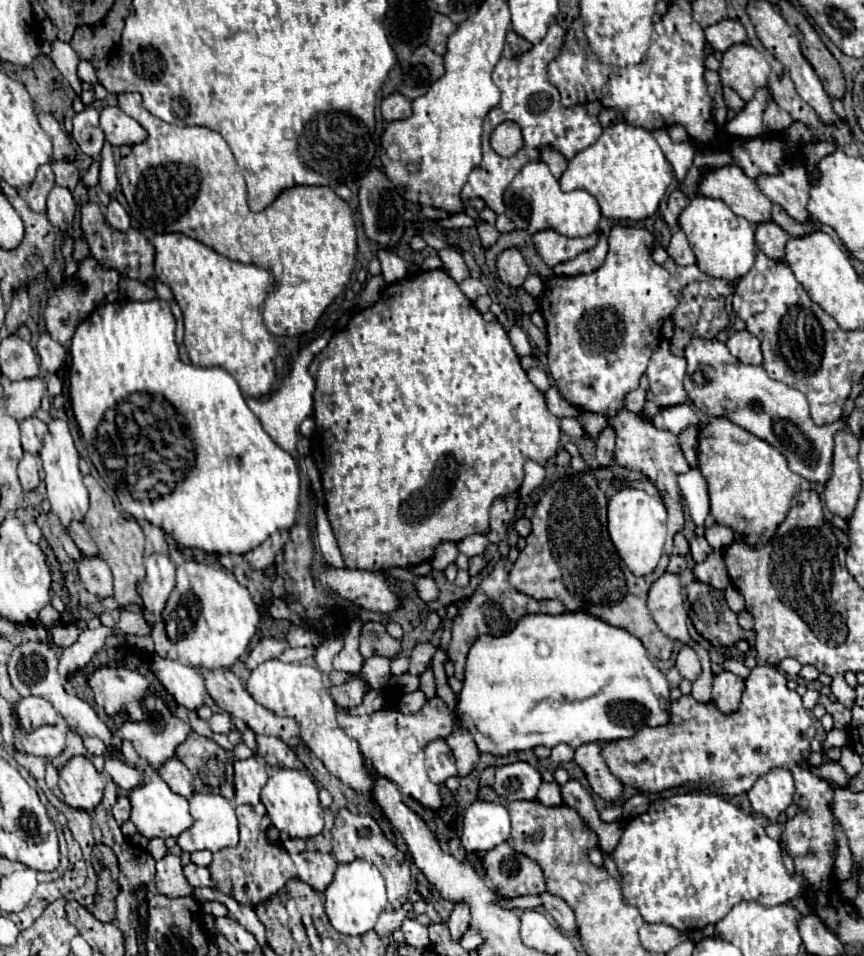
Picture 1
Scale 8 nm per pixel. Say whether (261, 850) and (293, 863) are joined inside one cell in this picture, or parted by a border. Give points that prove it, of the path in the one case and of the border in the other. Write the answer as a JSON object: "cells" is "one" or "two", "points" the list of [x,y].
{"cells":"one","points":[[279,855]]}

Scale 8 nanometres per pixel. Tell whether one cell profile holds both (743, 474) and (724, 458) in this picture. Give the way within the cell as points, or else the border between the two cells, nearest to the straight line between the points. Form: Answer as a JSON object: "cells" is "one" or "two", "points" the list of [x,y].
{"cells":"one","points":[[729,472]]}

